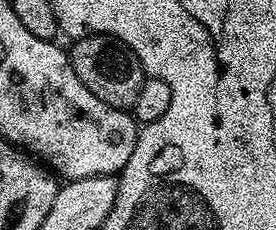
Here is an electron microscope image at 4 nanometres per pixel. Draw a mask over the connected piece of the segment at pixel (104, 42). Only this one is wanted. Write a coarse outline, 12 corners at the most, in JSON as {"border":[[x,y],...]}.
{"border":[[85,34],[67,55],[95,98],[132,109],[147,79],[116,36]]}

